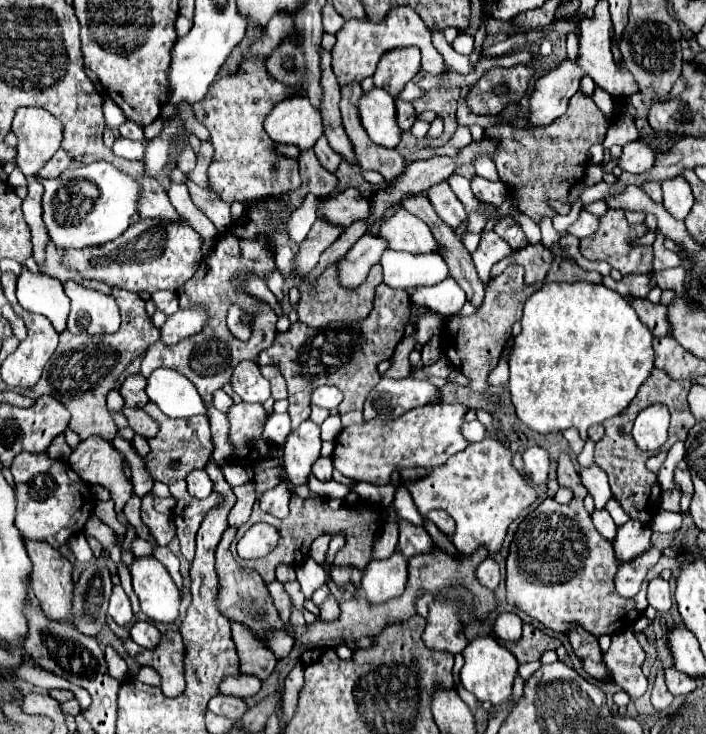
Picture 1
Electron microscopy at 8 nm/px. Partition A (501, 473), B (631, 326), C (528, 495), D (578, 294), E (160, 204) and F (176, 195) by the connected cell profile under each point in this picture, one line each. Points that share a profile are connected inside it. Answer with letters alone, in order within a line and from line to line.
A C
B D
E
F

